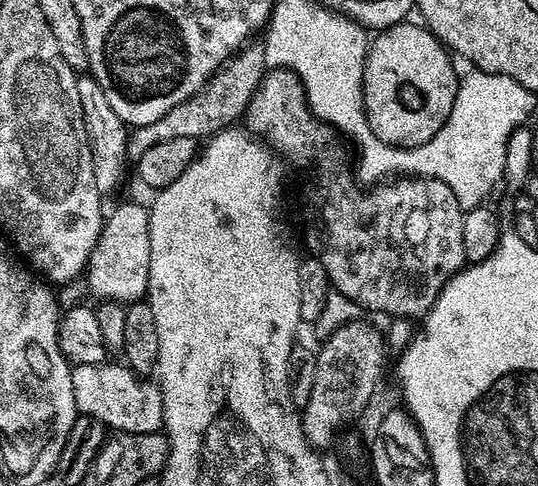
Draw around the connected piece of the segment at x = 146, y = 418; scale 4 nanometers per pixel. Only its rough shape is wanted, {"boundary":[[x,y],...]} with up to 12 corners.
{"boundary":[[112,360],[74,365],[84,417],[122,434],[164,427],[156,381]]}

